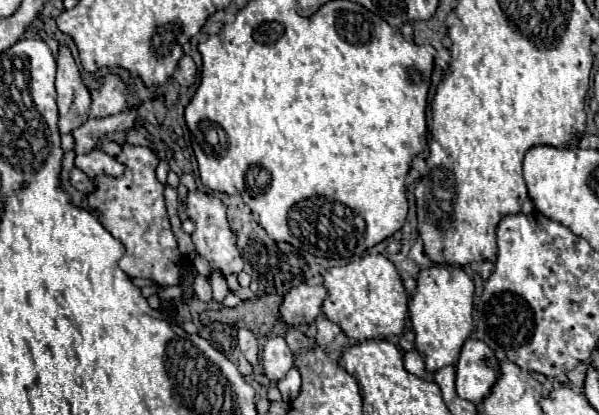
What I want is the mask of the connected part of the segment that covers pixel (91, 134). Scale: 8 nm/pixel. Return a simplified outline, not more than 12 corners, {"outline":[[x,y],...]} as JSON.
{"outline":[[136,109],[72,129],[74,151],[86,153],[106,133],[136,123]]}

